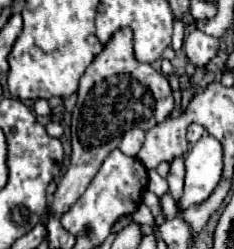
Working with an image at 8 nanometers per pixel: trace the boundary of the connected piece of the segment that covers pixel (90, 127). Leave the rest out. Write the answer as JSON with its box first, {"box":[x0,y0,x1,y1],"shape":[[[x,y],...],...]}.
{"box":[43,29,173,223],"shape":[[[119,29],[81,77],[77,107],[79,119],[75,125],[71,125],[71,165],[57,185],[43,223],[47,223],[49,217],[61,217],[69,211],[69,207],[83,195],[89,181],[95,177],[101,161],[119,145],[125,131],[135,127],[149,131],[153,125],[167,119],[167,115],[173,111],[173,95],[167,79],[153,65],[139,63],[135,59],[133,31]]]}

